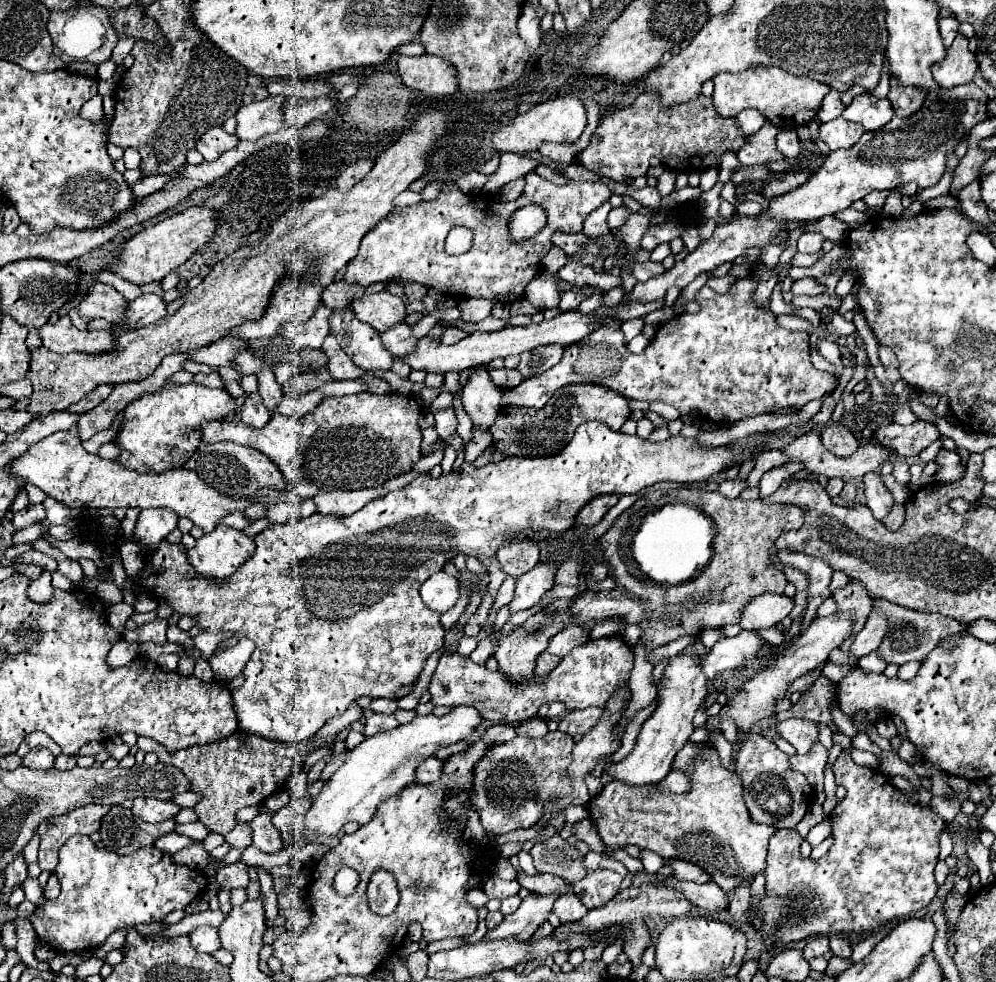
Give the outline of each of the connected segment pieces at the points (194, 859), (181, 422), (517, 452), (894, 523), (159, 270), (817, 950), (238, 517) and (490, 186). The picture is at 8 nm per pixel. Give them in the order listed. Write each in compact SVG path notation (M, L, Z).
M195 842L175 853L172 858L176 864L185 864L189 868L203 870L209 862L209 852L205 850L201 842Z
M195 382L161 388L155 394L137 398L123 410L123 422L117 436L111 440L119 448L115 462L127 470L137 470L139 474L161 474L171 468L183 468L201 442L201 434L197 434L197 430L201 430L201 422L225 420L225 416L233 416L235 410L235 400L229 392L197 386Z
M569 384L569 386L559 388L551 396L551 400L545 404L545 408L541 408L541 410L505 410L503 408L497 422L493 424L491 434L493 434L493 442L495 442L497 450L505 452L509 456L549 456L549 454L561 452L569 444L569 440L573 438L579 424L589 422L589 420L599 420L599 422L605 422L613 430L621 430L623 422L629 416L631 416L629 400L623 398L621 394L617 394L605 386L599 386L599 384Z
M895 504L893 510L887 514L883 524L887 526L887 530L901 530L903 520L905 520L905 506L903 504Z
M193 206L181 214L165 218L163 222L135 234L131 240L125 242L121 258L111 264L111 272L127 278L133 284L149 284L155 280L165 278L171 270L185 264L195 252L199 252L211 236L217 232L217 218L211 208Z
M817 936L817 938L811 938L805 948L803 948L803 954L805 958L813 958L813 956L821 956L821 954L827 954L829 952L829 936Z
M231 512L231 514L227 514L225 518L221 518L221 520L217 522L217 526L231 526L231 528L243 530L249 522L251 522L251 520L245 520L243 512Z
M501 154L501 166L495 174L489 176L489 182L485 184L483 190L495 194L503 184L529 174L537 166L539 166L539 160L531 160L531 158L519 156L519 154Z

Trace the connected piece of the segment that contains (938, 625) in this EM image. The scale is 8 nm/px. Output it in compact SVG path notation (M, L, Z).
M873 598L873 608L877 612L881 612L887 622L889 622L889 630L881 642L881 646L877 648L877 654L879 658L883 658L887 664L905 664L909 660L925 660L927 654L947 636L951 634L957 634L957 632L965 632L967 626L961 624L961 622L955 622L955 620L949 620L947 616L943 614L929 614L929 612L913 612L909 608L903 608L903 606L897 606L893 602L887 602L883 598Z

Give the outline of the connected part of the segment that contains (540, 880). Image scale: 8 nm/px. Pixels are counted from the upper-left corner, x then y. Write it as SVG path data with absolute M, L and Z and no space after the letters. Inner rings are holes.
M523 870L517 872L517 882L527 888L527 890L545 890L545 894L549 894L549 890L561 890L561 894L571 892L571 884L563 882L561 878L557 878L555 874L547 874L547 872L535 872L533 876L527 876Z

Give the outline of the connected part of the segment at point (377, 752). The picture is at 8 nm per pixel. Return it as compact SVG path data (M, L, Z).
M457 706L452 711L444 716L433 716L433 714L427 714L427 716L415 716L413 722L405 724L405 726L399 726L397 730L389 730L389 732L381 732L381 734L375 734L371 738L365 738L359 746L355 746L353 750L347 752L345 756L345 762L337 768L337 772L325 782L321 794L313 800L309 812L305 814L303 818L303 824L305 824L305 832L303 834L297 834L293 838L291 844L283 844L283 848L287 846L297 846L301 848L303 844L309 844L311 838L319 836L319 834L327 834L327 836L335 836L347 822L357 822L357 824L367 824L373 816L375 816L375 810L381 802L385 802L387 798L395 796L401 788L409 786L415 782L415 770L417 766L429 758L429 756L435 756L435 752L443 746L451 746L455 742L461 742L461 740L467 740L475 728L481 724L481 716L477 714L477 710L473 710L472 706Z

